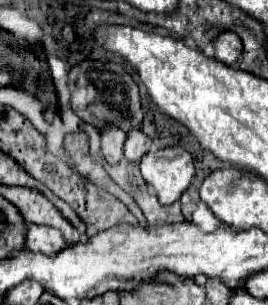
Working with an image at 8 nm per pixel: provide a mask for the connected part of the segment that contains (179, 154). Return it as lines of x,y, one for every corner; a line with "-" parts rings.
181,146
147,152
139,162
139,170
161,204
173,204
179,200
195,174
193,158

